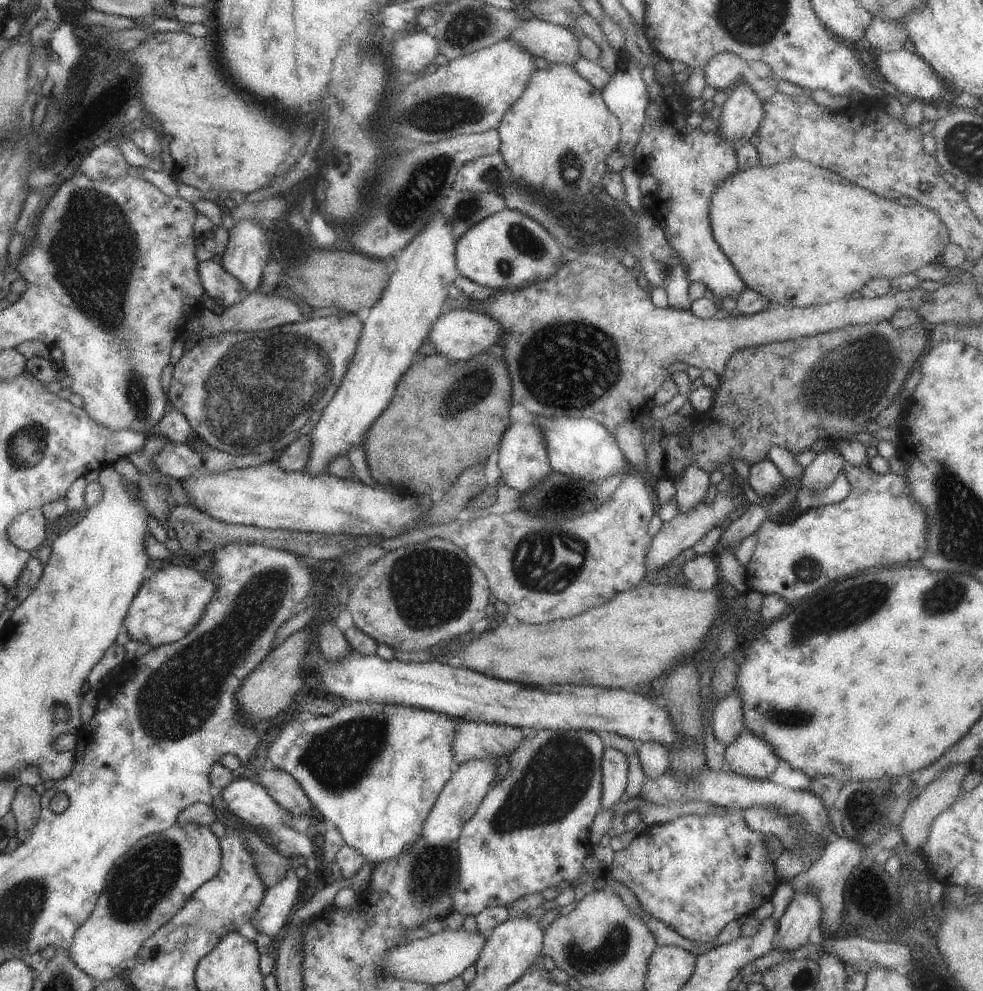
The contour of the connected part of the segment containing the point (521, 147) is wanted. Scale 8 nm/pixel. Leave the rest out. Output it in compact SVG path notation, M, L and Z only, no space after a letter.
M547 63L544 70L535 69L527 78L519 100L515 100L503 113L496 128L500 142L498 151L511 176L521 180L525 188L533 188L547 196L551 196L550 192L564 191L559 196L567 202L575 203L587 192L597 194L604 190L602 181L610 171L606 159L617 148L620 126L617 118L601 100L600 91L583 80L573 66Z

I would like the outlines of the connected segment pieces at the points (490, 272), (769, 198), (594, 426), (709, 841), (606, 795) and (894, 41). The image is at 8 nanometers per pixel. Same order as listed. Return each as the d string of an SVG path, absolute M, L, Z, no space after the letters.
M503 207L499 212L479 220L477 224L473 224L469 230L463 232L463 236L455 243L454 262L457 274L469 278L471 282L481 284L485 288L499 288L499 290L507 290L507 288L522 289L527 285L531 285L531 282L543 282L551 278L559 270L561 246L533 218L529 218L529 216L525 216L517 210Z
M789 157L771 166L759 166L757 163L755 166L745 168L745 170L736 170L731 176L721 180L709 198L709 228L719 250L731 262L731 266L735 268L735 272L739 274L745 287L756 292L765 300L769 300L771 305L786 307L815 306L849 295L854 296L859 288L863 288L863 284L867 284L867 280L871 276L883 276L887 280L893 280L898 276L913 273L915 270L920 270L925 264L932 263L942 253L943 246L948 242L947 230L943 224L940 224L935 212L931 212L917 203L911 204L911 206L902 206L896 201L875 196L867 190L861 190L853 184L847 184L847 180L843 180L841 176L837 176L833 172L827 172L825 168L819 168L810 162Z
M532 415L537 422L537 428L543 436L545 450L551 471L565 476L583 478L587 482L600 484L605 478L615 474L625 476L630 466L623 458L622 452L613 440L611 432L605 430L601 424L586 418L545 418Z
M731 808L725 810L723 816L717 816L715 812L707 812L705 816L689 814L673 818L673 820L667 820L667 822L649 825L643 832L636 835L628 846L613 853L613 862L611 862L608 869L609 878L613 878L613 880L627 888L636 897L639 906L646 915L659 920L659 922L671 928L675 934L697 943L712 942L725 924L731 922L731 920L738 920L740 917L749 916L755 908L769 901L779 885L779 876L775 872L774 862L771 860L767 848L765 848L767 844L763 840L764 834L759 831L753 832L753 830L749 830L743 819L744 814L745 812L742 810Z
M604 747L600 760L601 800L599 811L609 810L620 798L625 788L627 760L619 748Z
M875 15L871 17L871 24L863 32L862 40L881 52L897 52L903 49L907 37L905 29L897 22L885 22Z

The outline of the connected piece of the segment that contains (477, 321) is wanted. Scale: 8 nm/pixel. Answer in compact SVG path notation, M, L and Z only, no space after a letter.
M444 310L427 332L427 344L433 346L437 354L441 354L447 360L453 362L464 361L480 352L485 352L493 344L498 344L501 338L501 328L495 320L491 320L485 314L472 312L470 310Z

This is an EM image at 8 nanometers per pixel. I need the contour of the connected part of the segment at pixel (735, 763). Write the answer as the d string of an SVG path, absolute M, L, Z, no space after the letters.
M742 726L737 738L726 746L721 770L741 778L745 776L753 780L767 780L775 770L777 762L779 758L775 756L773 748Z

